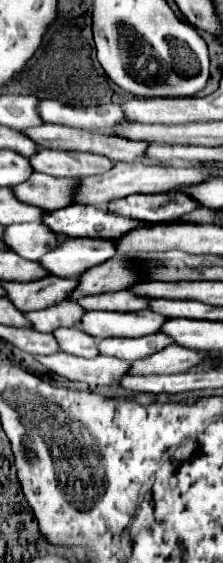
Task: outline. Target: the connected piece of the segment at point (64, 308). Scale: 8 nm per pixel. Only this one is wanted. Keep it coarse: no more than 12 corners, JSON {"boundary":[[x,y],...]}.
{"boundary":[[77,301],[27,313],[33,327],[53,333],[77,327],[85,309]]}

